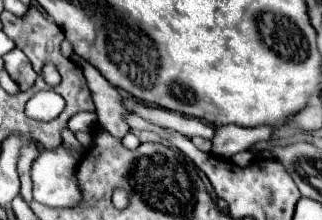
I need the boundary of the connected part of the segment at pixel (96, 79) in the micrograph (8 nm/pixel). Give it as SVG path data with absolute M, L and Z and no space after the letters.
M84 63L82 65L84 77L88 81L88 87L92 91L92 99L96 103L96 115L98 115L98 125L102 129L106 129L110 135L114 135L116 139L122 139L130 127L124 121L124 115L128 115L128 111L122 105L122 97L118 93L116 87L112 87L98 69L94 69L92 65Z

